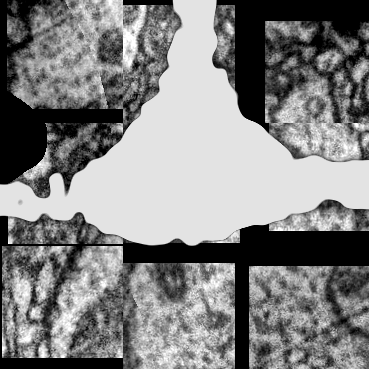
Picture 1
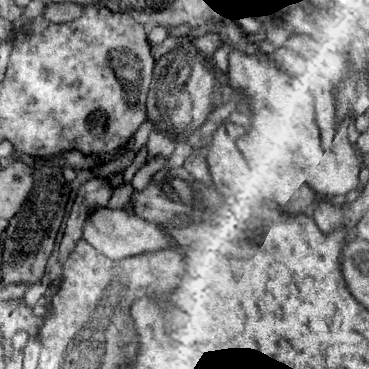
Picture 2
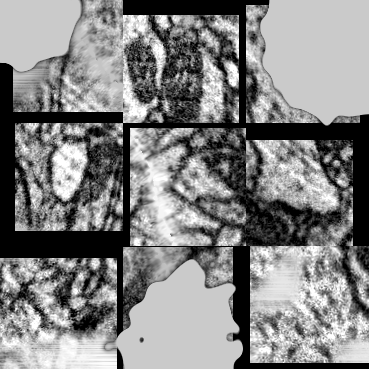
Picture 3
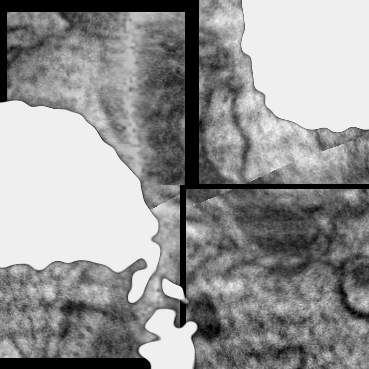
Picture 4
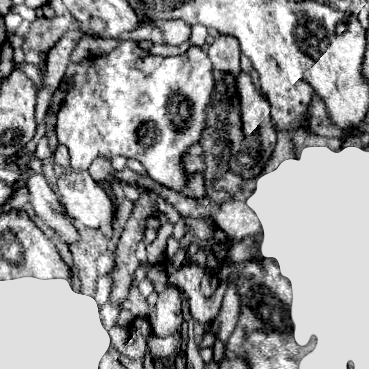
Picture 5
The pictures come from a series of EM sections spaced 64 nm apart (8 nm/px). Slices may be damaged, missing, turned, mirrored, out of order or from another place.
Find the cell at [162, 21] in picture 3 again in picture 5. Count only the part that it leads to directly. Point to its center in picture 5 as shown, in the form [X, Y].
[175, 34]

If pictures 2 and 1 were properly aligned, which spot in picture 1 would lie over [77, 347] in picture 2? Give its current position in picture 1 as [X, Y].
[96, 314]

